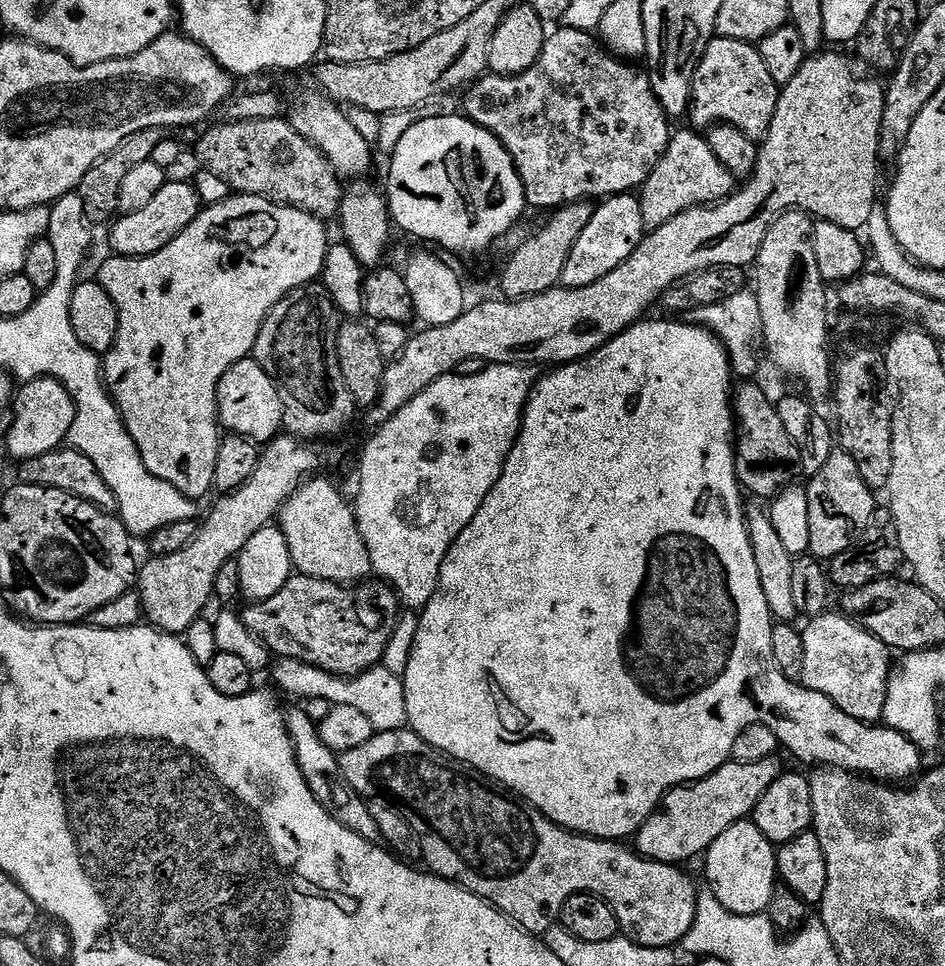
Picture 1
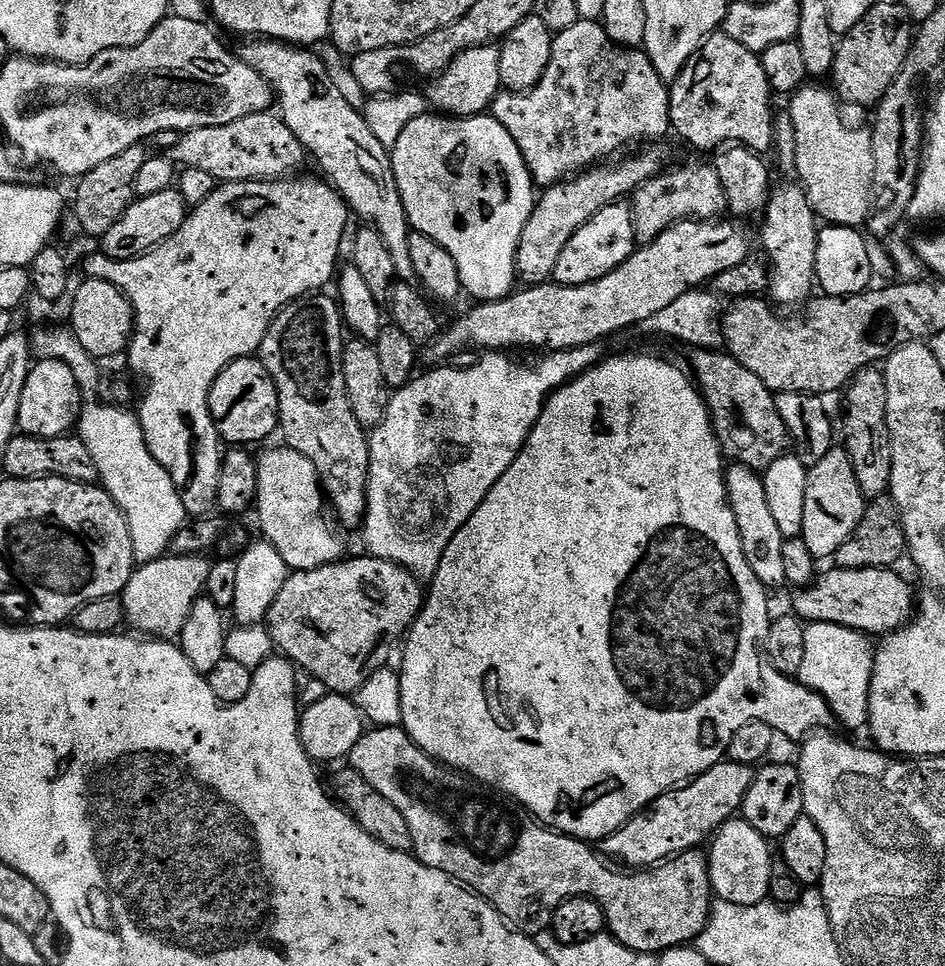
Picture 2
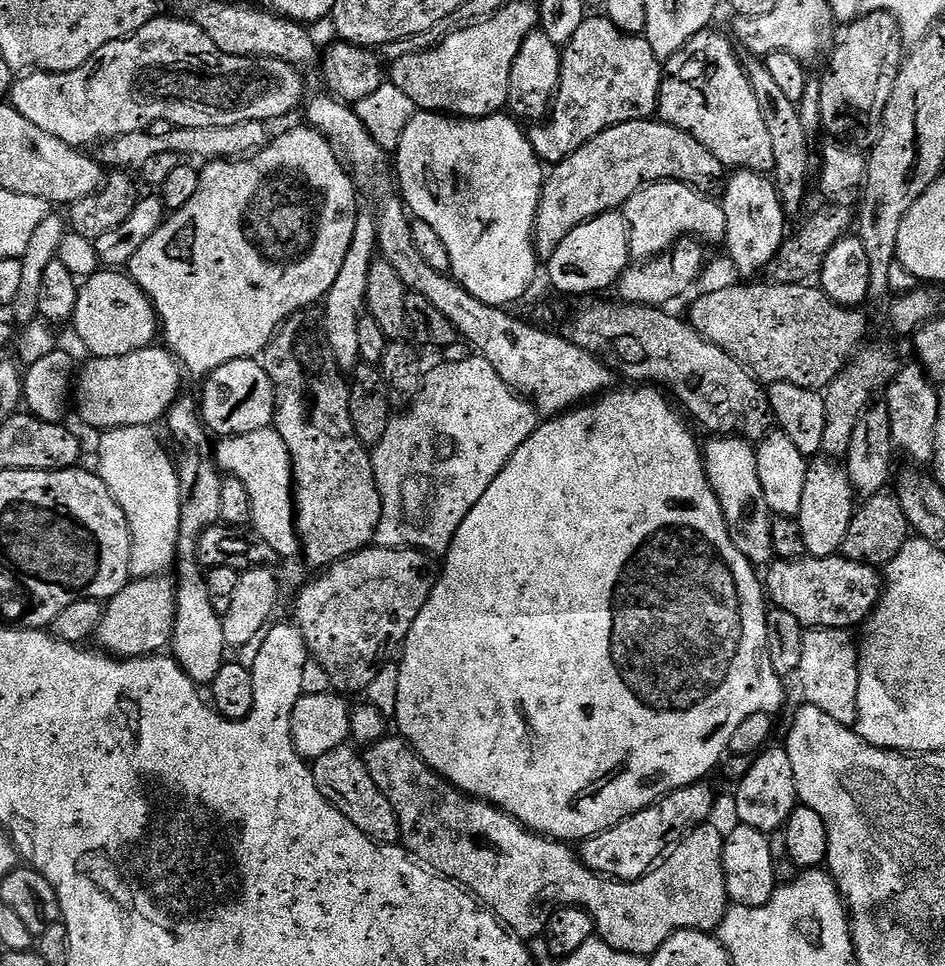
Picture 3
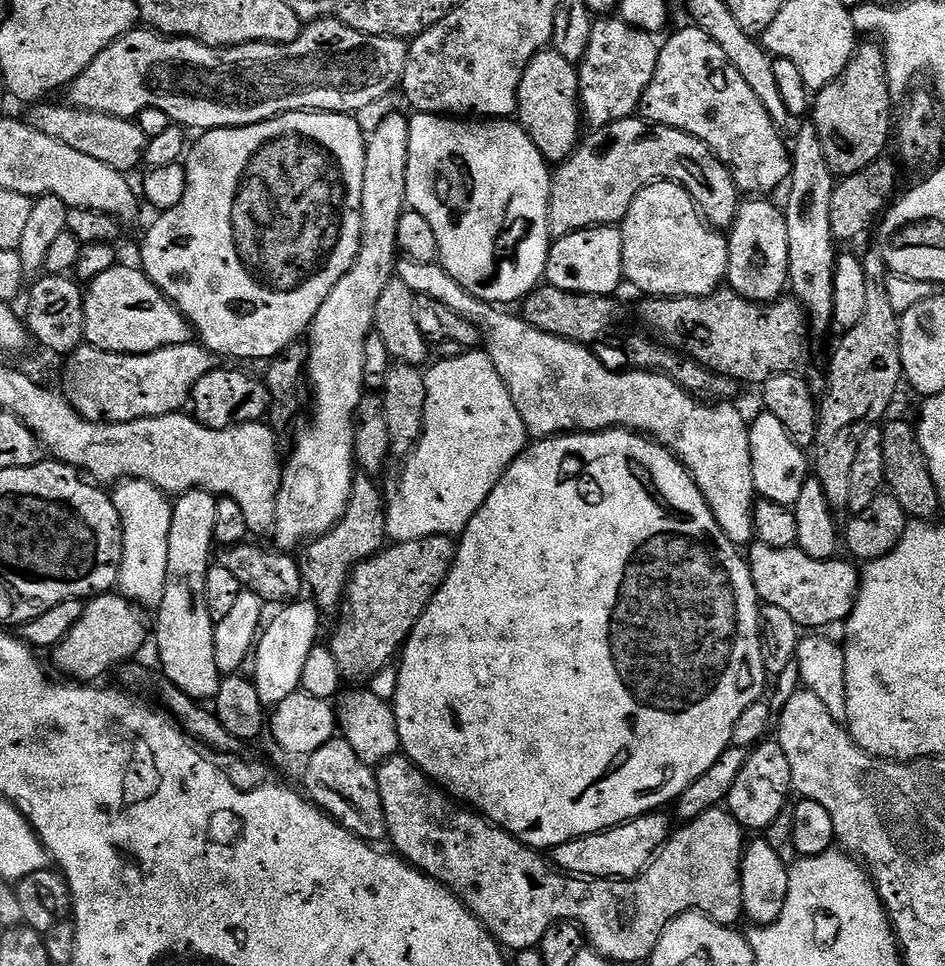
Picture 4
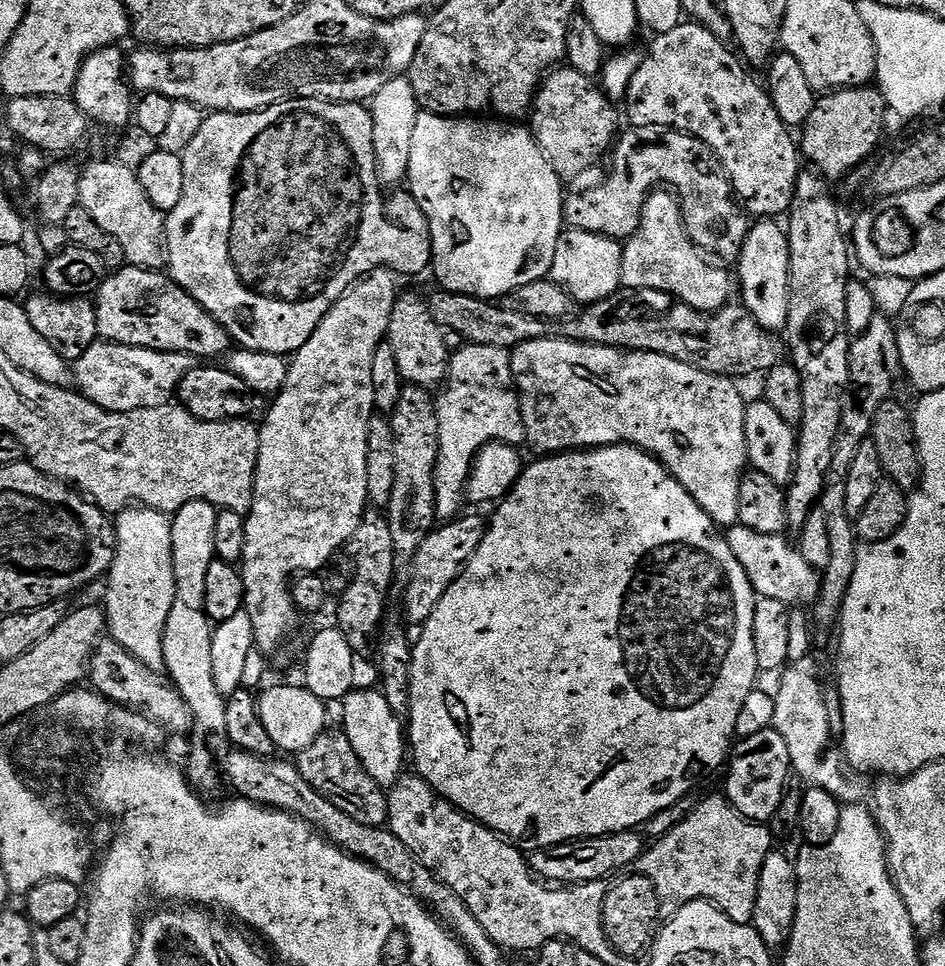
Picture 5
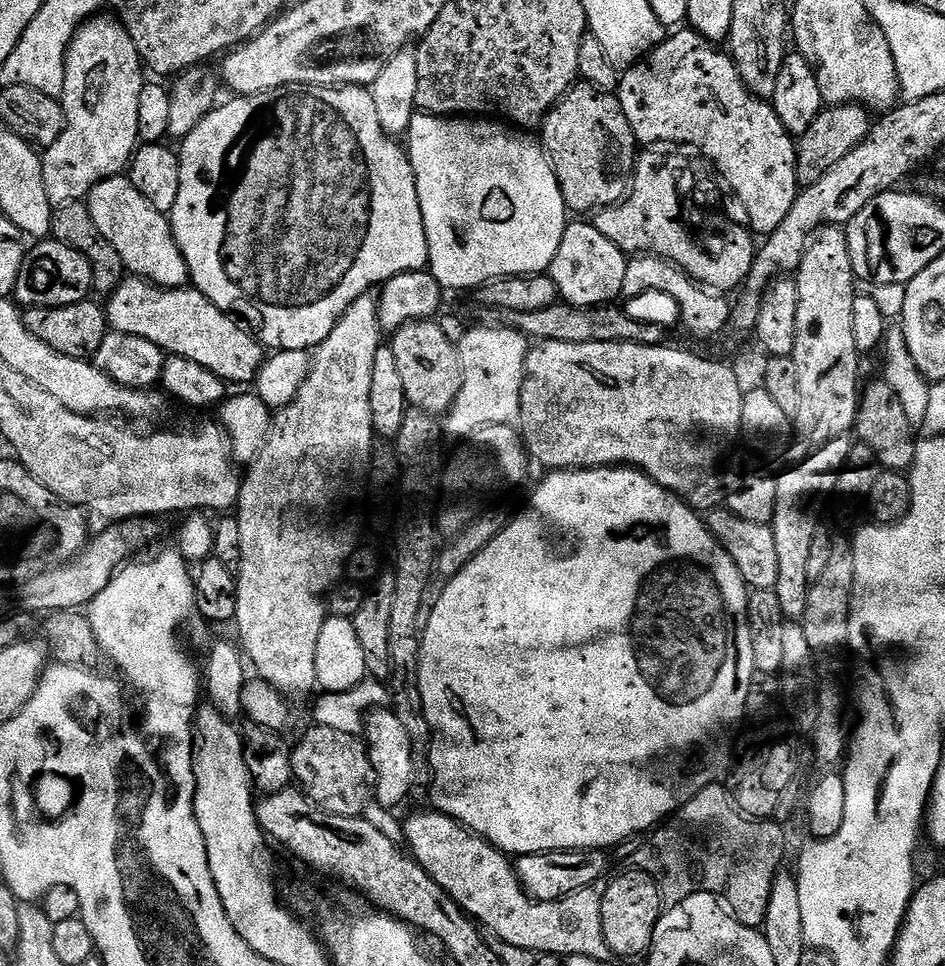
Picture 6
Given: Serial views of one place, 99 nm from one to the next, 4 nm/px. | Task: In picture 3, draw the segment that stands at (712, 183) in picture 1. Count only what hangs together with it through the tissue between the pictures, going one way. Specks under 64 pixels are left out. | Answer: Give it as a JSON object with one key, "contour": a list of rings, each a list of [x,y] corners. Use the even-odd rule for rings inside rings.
{"contour":[[[677,180],[645,184],[625,202],[622,211],[628,223],[628,251],[636,262],[652,260],[685,238],[695,238],[708,246],[723,245],[726,238],[723,203]]]}

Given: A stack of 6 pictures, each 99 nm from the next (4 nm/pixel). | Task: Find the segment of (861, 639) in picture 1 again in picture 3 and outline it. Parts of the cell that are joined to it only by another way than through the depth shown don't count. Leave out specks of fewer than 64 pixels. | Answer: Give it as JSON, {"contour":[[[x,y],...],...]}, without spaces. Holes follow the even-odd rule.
{"contour":[[[813,628],[805,631],[802,642],[802,662],[798,679],[804,691],[803,699],[818,706],[818,710],[830,714],[834,722],[855,725],[858,706],[858,666],[860,654],[855,639],[851,640],[847,631],[839,628]]]}

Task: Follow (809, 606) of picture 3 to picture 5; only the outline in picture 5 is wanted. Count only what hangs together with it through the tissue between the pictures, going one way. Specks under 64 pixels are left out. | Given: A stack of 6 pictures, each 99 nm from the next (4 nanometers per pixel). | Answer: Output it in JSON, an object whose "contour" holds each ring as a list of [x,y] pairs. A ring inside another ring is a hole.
{"contour":[[[738,523],[727,529],[726,539],[734,558],[738,558],[738,566],[746,570],[746,578],[757,597],[778,598],[778,602],[789,606],[812,606],[820,599],[821,573],[812,568],[810,562],[806,562],[806,558],[802,558],[799,547],[795,543],[787,544],[783,535],[758,534],[758,530],[750,530]]]}

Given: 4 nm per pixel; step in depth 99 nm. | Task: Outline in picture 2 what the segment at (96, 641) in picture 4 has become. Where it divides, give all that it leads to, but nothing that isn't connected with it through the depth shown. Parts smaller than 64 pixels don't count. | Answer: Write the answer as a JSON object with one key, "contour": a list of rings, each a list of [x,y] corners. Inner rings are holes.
{"contour":[[[165,554],[149,564],[139,565],[122,593],[127,627],[137,628],[132,630],[148,638],[175,641],[186,626],[186,618],[190,618],[190,610],[204,592],[204,583],[212,569],[212,564],[206,561],[204,556]]]}

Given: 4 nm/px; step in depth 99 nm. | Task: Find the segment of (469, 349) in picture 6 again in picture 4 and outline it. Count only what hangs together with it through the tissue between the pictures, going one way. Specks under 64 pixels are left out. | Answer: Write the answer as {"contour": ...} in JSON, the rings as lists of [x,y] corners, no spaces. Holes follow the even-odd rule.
{"contour":[[[467,350],[460,358],[437,359],[435,363],[424,372],[424,433],[403,461],[405,464],[400,472],[400,481],[396,484],[396,496],[389,495],[386,500],[388,540],[397,544],[431,536],[459,537],[470,518],[474,518],[486,498],[490,498],[494,486],[504,477],[504,471],[523,454],[530,443],[522,414],[514,406],[510,390],[506,390],[504,380],[494,368],[487,351]]]}

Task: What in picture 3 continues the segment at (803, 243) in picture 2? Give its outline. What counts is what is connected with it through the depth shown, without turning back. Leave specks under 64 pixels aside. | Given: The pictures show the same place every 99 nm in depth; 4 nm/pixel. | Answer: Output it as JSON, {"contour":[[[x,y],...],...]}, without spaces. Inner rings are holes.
{"contour":[[[749,55],[747,59],[743,61],[744,73],[748,76],[750,90],[754,90],[754,98],[758,98],[766,130],[770,130],[770,142],[774,145],[774,183],[784,204],[784,215],[795,218],[803,210],[804,199],[808,196],[808,163],[812,160],[812,152],[808,149],[810,137],[802,126],[797,104],[786,98],[785,92],[770,75],[767,63],[758,56]]]}

